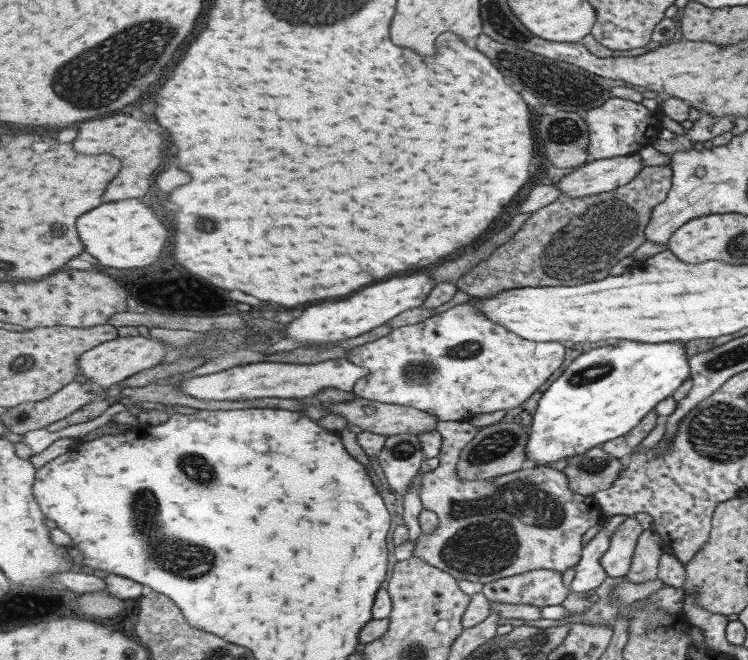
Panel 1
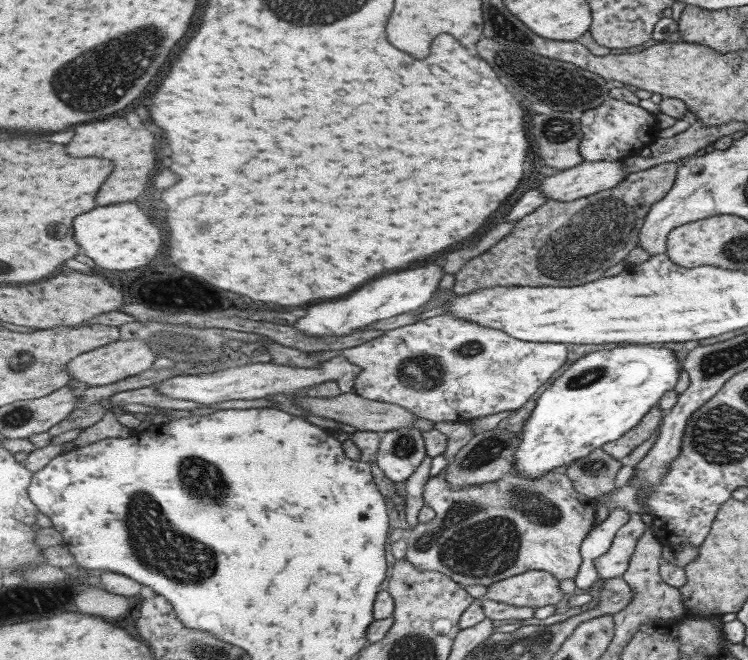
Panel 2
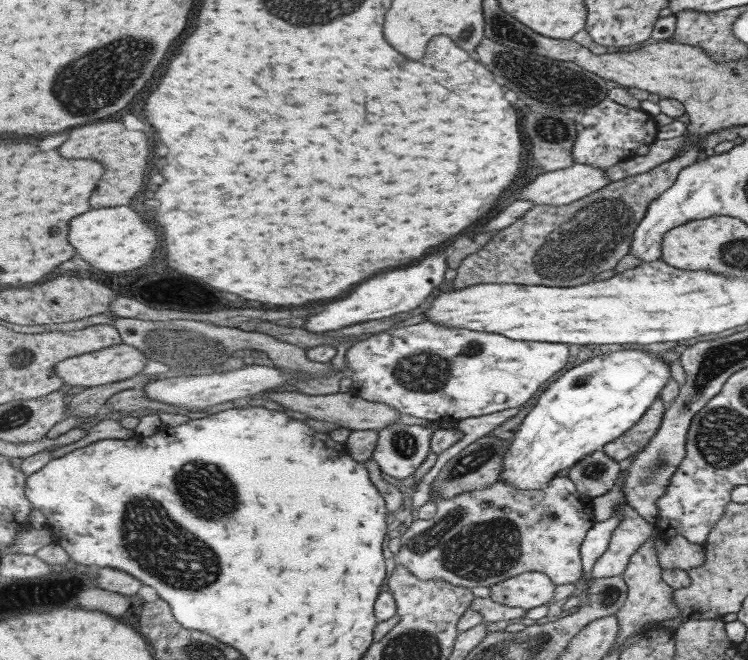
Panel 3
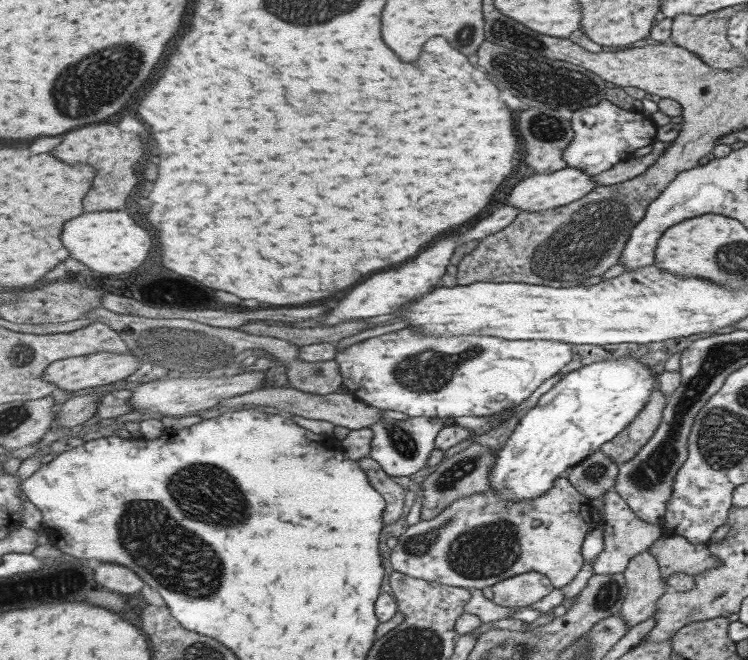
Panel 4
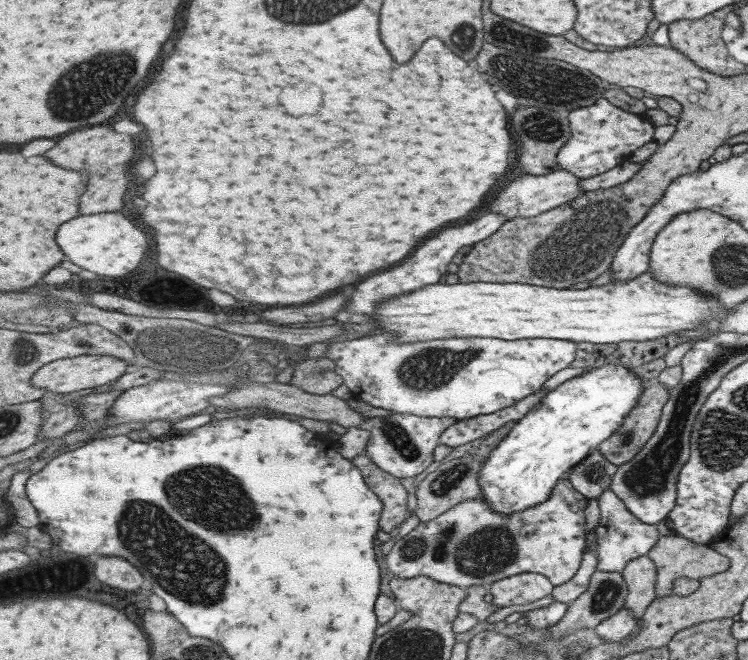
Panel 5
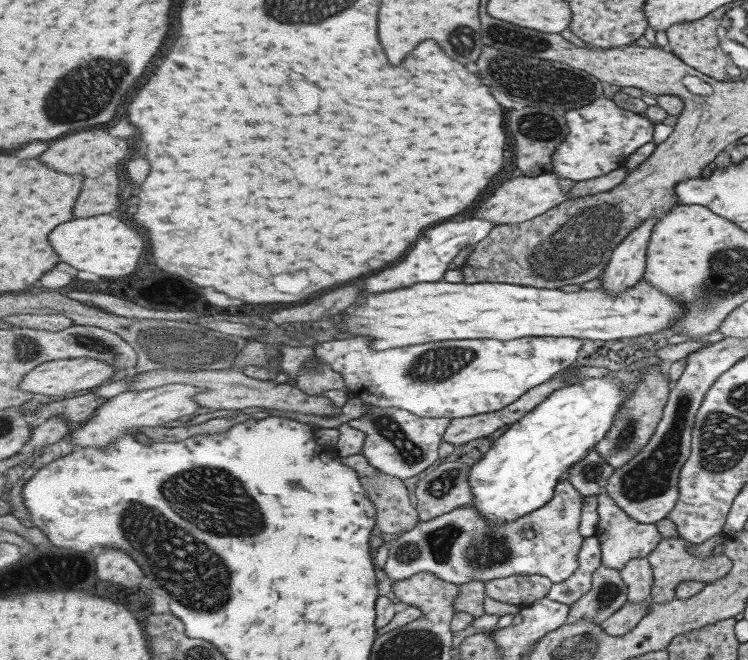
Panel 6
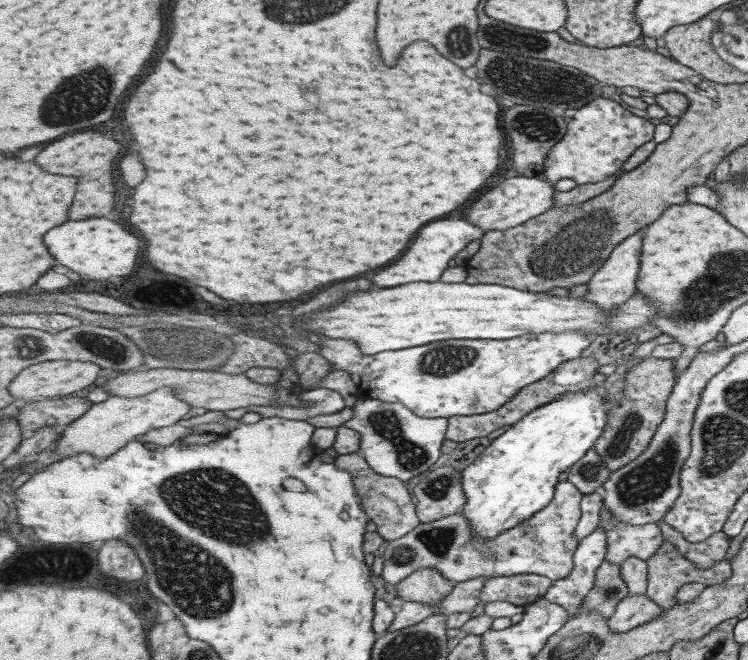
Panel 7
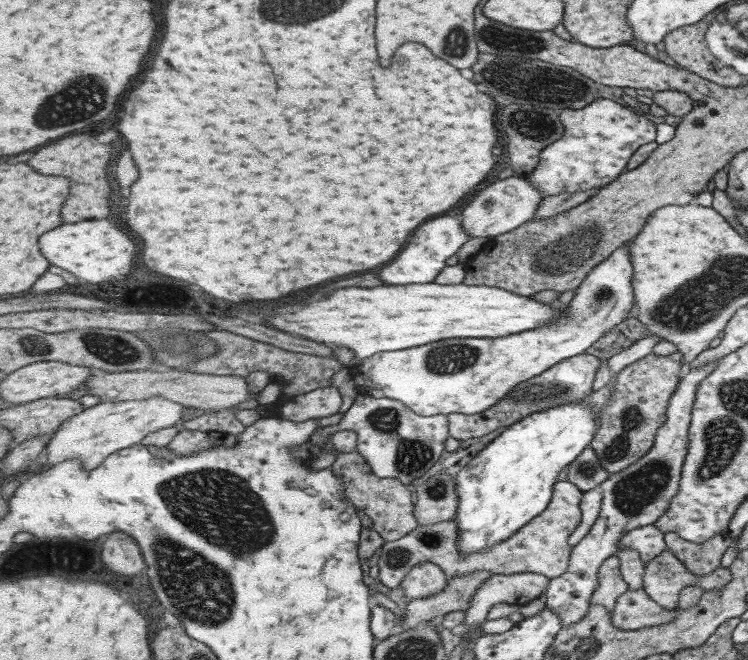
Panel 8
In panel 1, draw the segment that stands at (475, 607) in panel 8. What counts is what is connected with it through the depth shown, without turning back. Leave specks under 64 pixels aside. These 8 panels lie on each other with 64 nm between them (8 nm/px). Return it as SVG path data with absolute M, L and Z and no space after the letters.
M532 570L485 584L482 593L493 602L555 606L571 591L563 584L561 574L558 570Z

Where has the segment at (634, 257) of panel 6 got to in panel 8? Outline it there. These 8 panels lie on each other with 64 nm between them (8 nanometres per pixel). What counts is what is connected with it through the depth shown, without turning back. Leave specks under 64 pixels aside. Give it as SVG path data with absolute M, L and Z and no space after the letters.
M629 242L591 270L566 305L570 315L554 325L510 334L509 337L443 339L410 349L377 353L362 360L358 366L351 366L354 352L350 348L335 346L332 348L334 358L353 369L361 394L404 402L417 414L474 415L486 411L509 396L522 381L529 381L559 362L583 354L607 331L630 316L634 295L629 284L631 264L627 246L630 246Z

